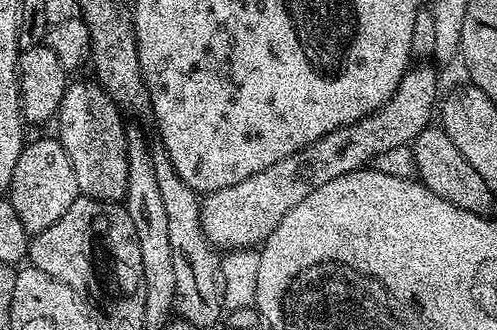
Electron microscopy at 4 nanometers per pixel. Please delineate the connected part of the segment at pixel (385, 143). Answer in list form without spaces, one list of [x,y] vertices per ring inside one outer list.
[[[429,63],[414,64],[406,69],[397,90],[373,113],[367,114],[366,117],[355,123],[343,126],[342,129],[336,129],[315,139],[315,143],[303,147],[295,155],[287,155],[287,159],[267,167],[267,171],[259,171],[255,175],[251,175],[251,179],[243,179],[243,183],[235,183],[231,187],[223,187],[217,193],[202,196],[201,226],[203,235],[218,251],[252,250],[254,247],[260,246],[269,238],[271,231],[275,231],[275,227],[279,227],[279,223],[283,223],[287,211],[299,207],[299,203],[303,203],[303,199],[307,199],[307,195],[311,195],[311,191],[315,191],[315,187],[323,187],[323,183],[331,183],[331,179],[339,179],[339,175],[347,175],[355,172],[356,169],[366,168],[376,157],[383,155],[383,151],[412,143],[422,131],[429,128],[434,120],[435,106],[438,101],[436,71],[429,66]]]

